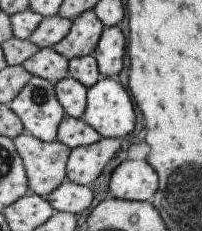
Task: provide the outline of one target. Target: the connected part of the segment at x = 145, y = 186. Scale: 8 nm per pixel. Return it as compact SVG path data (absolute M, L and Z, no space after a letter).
M124 159L111 172L108 191L112 197L131 201L146 201L156 189L155 170L152 170L146 160Z

